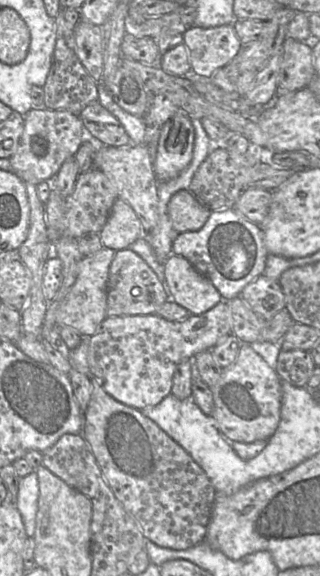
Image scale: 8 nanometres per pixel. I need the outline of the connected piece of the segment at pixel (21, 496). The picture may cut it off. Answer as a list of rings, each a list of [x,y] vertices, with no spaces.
[[[36,471],[20,478],[16,499],[28,538],[34,536],[38,511],[39,484]]]

